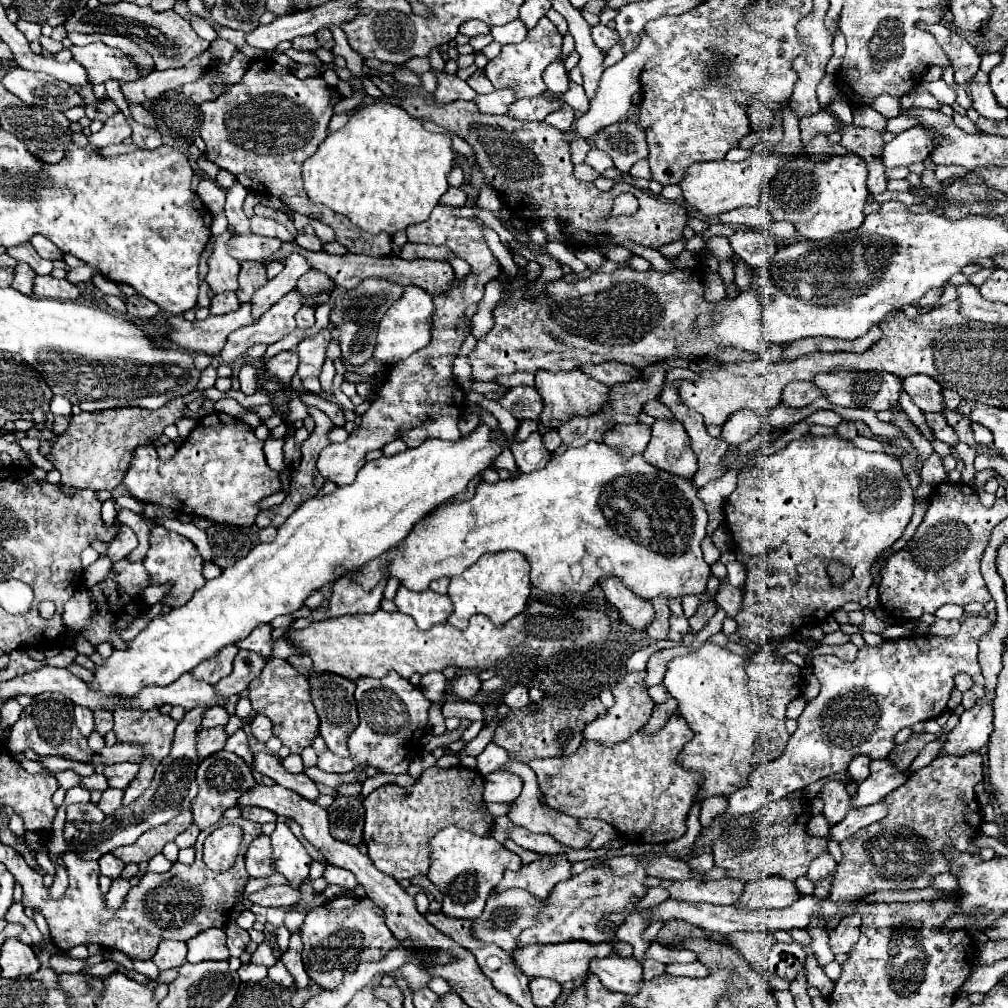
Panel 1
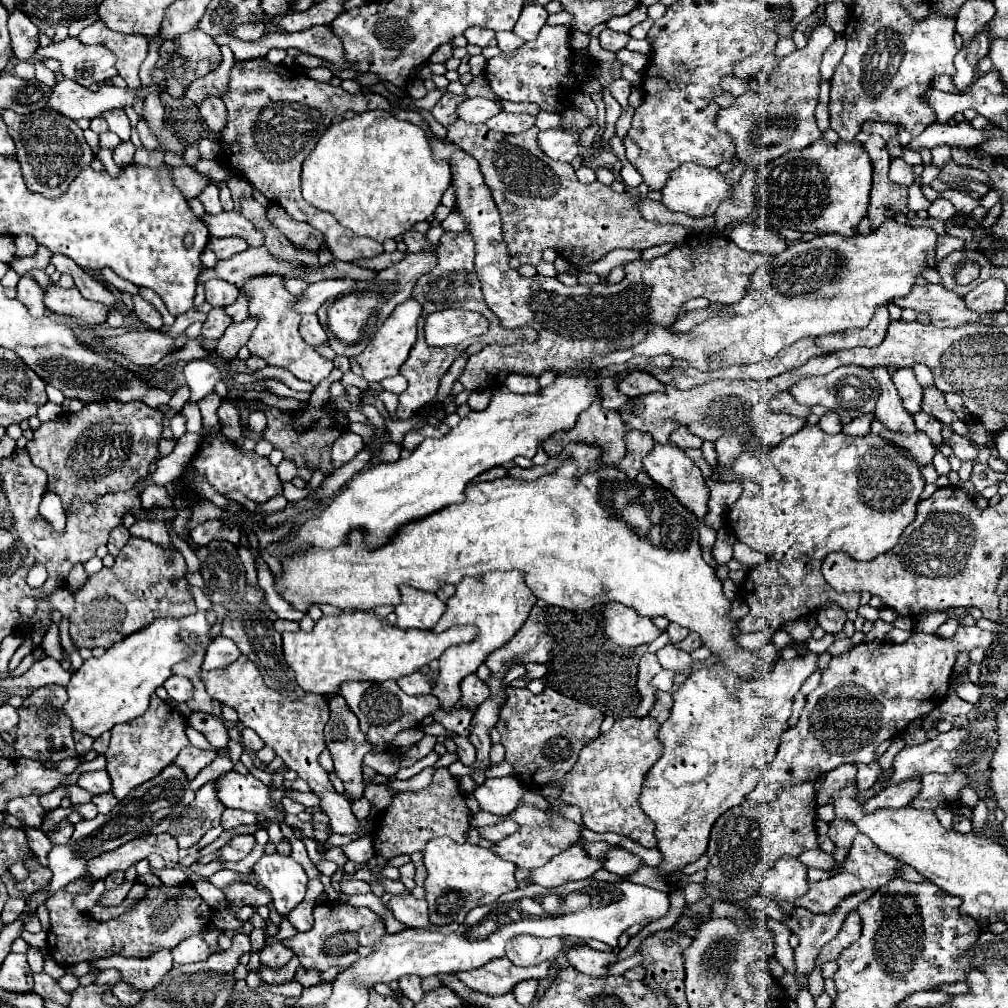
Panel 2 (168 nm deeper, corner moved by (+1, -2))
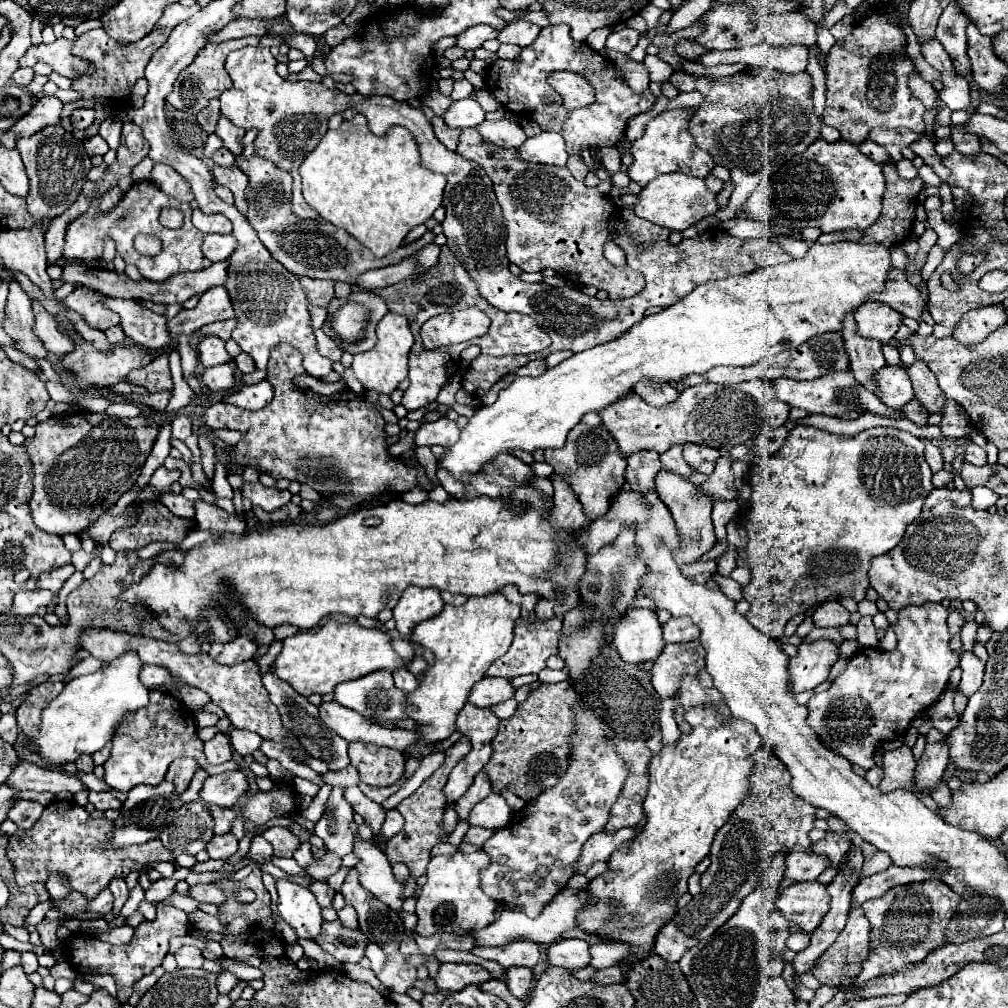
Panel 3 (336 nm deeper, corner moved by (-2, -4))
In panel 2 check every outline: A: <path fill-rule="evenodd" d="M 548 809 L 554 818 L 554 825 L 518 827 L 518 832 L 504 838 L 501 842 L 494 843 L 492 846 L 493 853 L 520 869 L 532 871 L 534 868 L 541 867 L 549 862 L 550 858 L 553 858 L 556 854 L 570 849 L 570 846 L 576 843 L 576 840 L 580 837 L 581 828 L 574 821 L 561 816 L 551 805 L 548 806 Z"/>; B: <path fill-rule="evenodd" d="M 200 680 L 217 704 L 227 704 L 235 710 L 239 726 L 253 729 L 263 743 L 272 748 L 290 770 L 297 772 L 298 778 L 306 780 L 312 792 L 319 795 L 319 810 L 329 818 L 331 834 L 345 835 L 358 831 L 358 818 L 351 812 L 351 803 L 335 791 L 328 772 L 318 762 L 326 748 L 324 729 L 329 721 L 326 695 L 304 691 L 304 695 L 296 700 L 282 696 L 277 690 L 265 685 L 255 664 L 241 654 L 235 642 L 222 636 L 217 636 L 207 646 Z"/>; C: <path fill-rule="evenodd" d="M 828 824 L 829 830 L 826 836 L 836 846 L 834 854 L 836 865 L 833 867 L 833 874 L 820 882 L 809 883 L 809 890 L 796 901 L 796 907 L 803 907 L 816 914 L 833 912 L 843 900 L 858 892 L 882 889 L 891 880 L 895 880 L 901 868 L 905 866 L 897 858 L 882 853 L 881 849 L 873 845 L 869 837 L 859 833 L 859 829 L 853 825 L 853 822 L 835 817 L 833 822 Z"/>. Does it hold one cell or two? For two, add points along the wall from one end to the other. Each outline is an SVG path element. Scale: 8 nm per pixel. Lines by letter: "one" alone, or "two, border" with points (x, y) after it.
A: one
B: two, border (242, 655), (239, 655), (225, 667), (201, 671)
C: two, border (858, 832), (852, 839), (840, 870), (833, 874)

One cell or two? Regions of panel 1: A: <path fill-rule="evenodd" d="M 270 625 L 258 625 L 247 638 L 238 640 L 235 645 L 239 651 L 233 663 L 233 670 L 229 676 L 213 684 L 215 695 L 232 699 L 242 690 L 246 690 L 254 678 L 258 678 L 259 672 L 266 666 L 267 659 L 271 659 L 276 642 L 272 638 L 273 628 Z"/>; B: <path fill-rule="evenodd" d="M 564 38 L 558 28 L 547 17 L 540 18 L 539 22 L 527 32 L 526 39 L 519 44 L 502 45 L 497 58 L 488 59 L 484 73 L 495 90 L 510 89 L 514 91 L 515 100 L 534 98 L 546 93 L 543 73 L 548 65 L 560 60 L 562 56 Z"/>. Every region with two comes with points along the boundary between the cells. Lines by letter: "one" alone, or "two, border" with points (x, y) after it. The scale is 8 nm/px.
A: two, border (239, 649), (255, 651), (266, 659)
B: one

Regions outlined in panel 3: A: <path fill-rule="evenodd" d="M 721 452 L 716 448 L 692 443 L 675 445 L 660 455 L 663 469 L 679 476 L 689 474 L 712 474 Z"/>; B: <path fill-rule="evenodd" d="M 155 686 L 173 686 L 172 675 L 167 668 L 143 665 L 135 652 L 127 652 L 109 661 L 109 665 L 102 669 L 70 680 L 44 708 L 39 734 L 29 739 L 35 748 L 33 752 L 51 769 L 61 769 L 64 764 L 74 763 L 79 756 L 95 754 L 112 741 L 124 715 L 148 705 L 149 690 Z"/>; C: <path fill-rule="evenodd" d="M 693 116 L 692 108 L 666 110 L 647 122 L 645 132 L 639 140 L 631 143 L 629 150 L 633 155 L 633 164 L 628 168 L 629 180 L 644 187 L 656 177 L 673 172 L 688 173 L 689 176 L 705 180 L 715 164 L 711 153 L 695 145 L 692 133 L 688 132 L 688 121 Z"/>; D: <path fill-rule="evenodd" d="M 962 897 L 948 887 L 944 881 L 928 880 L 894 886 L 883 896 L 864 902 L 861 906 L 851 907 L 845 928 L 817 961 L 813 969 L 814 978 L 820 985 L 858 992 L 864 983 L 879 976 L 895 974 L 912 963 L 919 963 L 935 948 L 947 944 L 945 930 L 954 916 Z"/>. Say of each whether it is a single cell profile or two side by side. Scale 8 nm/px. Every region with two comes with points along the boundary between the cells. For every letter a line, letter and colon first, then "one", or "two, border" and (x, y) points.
A: two, border (683, 445), (682, 457), (695, 472)
B: two, border (143, 665), (138, 672), (138, 679), (148, 690)
C: one
D: two, border (861, 906), (870, 927), (870, 948), (859, 972), (842, 988)

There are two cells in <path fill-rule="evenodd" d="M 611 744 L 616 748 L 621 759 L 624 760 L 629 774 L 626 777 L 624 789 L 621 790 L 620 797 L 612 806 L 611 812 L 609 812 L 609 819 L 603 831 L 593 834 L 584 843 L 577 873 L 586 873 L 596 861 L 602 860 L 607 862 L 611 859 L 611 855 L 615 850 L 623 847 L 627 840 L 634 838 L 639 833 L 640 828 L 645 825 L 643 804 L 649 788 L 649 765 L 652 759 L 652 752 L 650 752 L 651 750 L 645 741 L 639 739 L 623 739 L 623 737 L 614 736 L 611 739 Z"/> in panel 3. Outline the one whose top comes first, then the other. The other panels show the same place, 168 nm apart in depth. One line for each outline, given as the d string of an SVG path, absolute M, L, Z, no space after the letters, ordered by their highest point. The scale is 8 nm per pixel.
M613 737L611 744L618 751L618 755L624 760L625 767L628 770L628 777L621 790L620 797L609 812L609 819L603 831L615 832L624 827L642 828L645 825L645 810L643 804L649 788L649 765L652 759L652 752L646 745L645 741L639 739L623 739L623 737Z
M624 827L615 832L601 831L593 834L584 843L577 873L586 873L596 861L607 862L615 850L623 847L640 831L637 827Z

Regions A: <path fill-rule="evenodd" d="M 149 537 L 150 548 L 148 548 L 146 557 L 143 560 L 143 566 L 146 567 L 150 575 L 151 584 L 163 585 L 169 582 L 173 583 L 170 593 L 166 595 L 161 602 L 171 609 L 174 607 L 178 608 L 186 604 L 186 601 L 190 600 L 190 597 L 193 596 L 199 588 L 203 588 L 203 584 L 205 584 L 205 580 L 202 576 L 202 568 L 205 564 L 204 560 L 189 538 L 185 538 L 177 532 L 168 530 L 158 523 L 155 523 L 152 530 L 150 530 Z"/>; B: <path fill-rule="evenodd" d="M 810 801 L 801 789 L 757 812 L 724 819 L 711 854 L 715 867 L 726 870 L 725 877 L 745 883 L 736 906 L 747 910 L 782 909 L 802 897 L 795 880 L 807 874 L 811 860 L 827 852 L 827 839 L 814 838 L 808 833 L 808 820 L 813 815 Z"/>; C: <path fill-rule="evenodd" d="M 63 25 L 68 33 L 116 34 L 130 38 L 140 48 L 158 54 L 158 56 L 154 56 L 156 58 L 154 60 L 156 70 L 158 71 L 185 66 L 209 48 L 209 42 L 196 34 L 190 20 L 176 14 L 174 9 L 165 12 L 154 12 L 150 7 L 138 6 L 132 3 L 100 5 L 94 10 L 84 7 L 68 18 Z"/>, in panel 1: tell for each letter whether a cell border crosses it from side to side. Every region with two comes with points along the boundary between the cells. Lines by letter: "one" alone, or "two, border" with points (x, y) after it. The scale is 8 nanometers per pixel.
A: one
B: two, border (794, 881), (779, 874), (771, 874), (745, 883)
C: one

